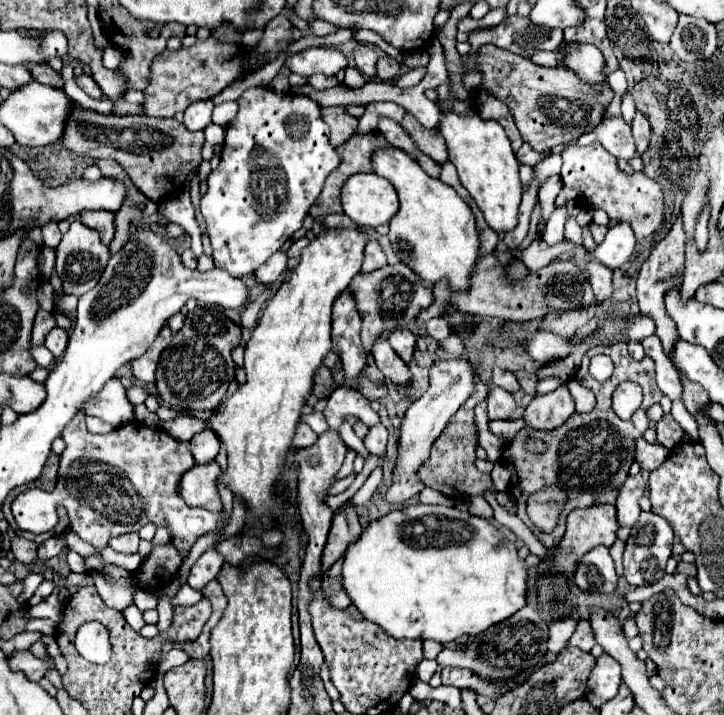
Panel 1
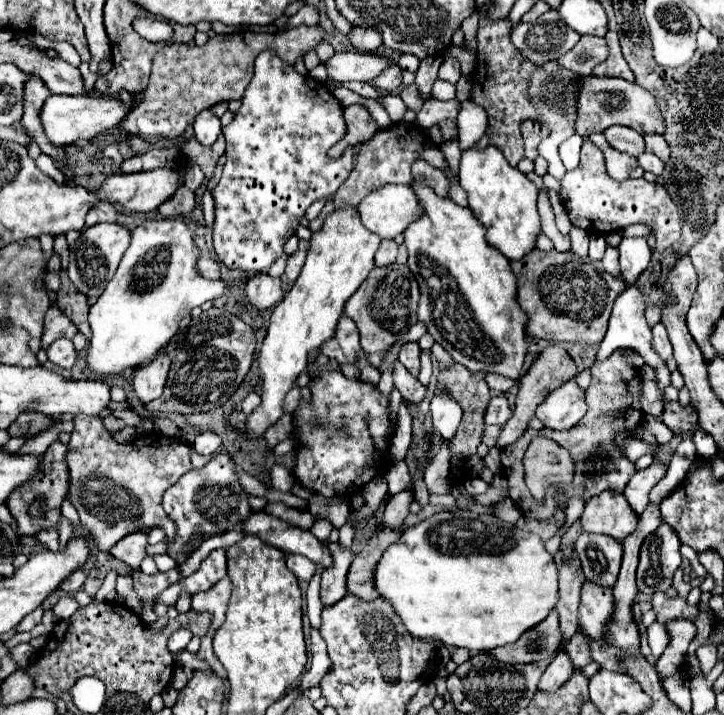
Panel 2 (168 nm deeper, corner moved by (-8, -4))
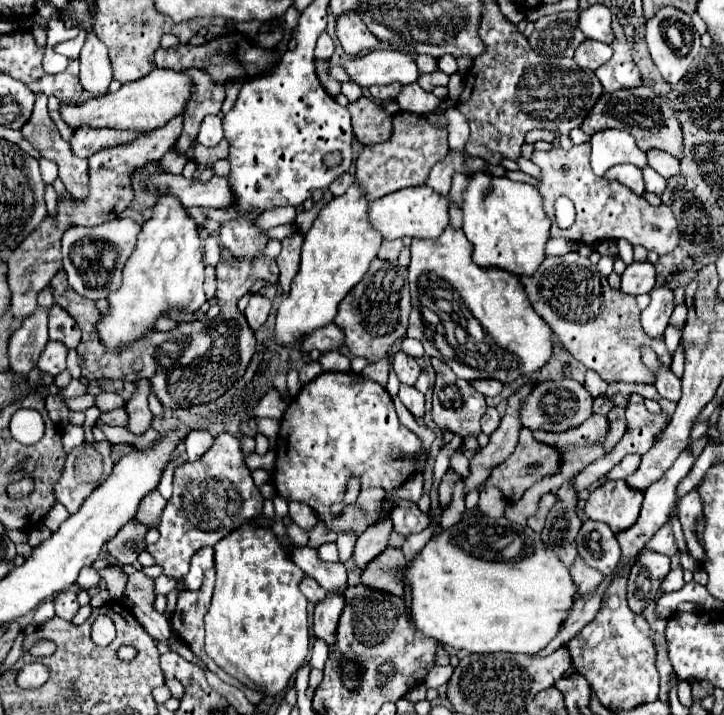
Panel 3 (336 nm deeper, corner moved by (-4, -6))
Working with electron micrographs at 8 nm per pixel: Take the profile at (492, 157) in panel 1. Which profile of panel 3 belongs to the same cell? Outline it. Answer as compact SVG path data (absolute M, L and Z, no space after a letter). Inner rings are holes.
M474 173L470 175L470 185L464 193L464 207L462 207L462 213L464 213L464 235L468 237L468 241L474 245L474 263L478 267L484 267L484 269L504 269L516 277L532 277L540 263L544 261L546 257L546 241L550 239L550 217L546 215L544 207L542 207L542 195L538 193L538 189L534 185L528 185L528 183L516 183L516 181L510 181L506 177L488 177L484 173Z

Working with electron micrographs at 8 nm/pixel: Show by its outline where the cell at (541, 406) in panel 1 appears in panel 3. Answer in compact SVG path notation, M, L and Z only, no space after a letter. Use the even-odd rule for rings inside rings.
M558 379L536 383L532 391L522 399L520 405L520 423L530 431L568 431L584 423L592 415L592 395L574 379Z

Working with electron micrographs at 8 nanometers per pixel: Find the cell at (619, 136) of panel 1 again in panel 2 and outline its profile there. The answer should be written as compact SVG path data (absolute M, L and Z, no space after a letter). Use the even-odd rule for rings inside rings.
M640 153L638 155L638 163L640 163L640 167L644 171L652 171L654 175L660 175L662 167L664 167L664 163L654 153Z

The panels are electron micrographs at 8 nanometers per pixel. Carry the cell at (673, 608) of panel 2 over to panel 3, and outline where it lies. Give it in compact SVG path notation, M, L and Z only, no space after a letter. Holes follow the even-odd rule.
M676 567L676 569L672 569L672 571L666 575L666 579L664 579L664 583L662 583L662 591L664 591L664 593L678 591L678 589L682 589L682 585L684 585L682 567Z

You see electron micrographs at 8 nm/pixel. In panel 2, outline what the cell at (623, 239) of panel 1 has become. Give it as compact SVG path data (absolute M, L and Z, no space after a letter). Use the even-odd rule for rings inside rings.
M622 237L620 245L620 269L626 283L634 283L638 275L648 267L650 263L650 247L644 237Z

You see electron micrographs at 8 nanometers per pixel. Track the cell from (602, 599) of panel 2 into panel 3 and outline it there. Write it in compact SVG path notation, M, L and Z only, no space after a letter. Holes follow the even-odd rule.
M576 557L576 561L570 567L570 575L578 587L578 595L584 595L586 591L594 591L604 579L604 575L596 569L588 567L582 557Z

